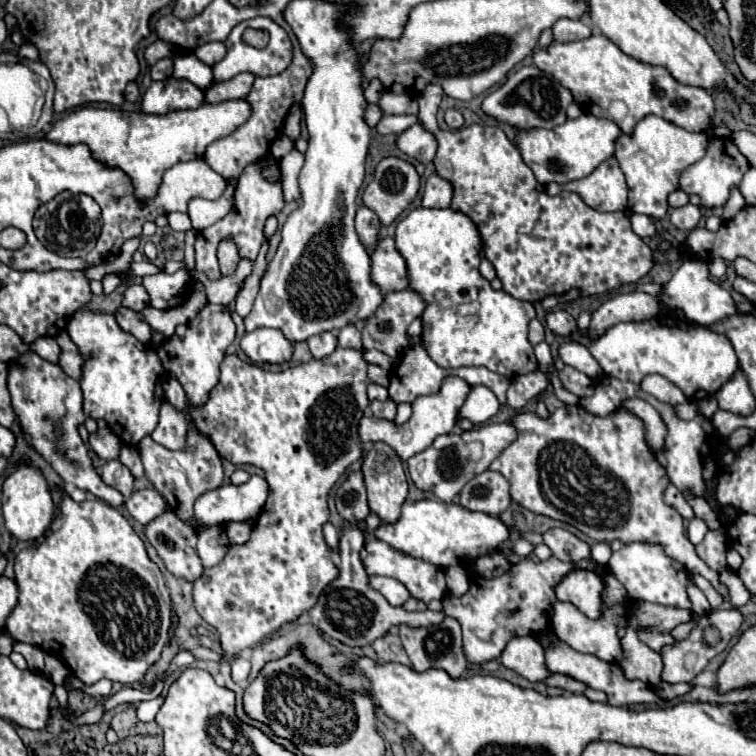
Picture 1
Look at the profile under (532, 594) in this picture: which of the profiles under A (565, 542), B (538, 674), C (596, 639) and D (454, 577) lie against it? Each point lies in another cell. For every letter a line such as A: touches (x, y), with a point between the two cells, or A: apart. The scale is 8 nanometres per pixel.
A: touches (562, 559)
B: touches (513, 638)
C: touches (552, 614)
D: touches (463, 594)

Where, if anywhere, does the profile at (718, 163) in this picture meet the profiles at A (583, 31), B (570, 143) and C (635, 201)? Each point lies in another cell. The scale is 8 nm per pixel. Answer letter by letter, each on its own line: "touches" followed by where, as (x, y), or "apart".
A: apart
B: apart
C: touches (692, 163)

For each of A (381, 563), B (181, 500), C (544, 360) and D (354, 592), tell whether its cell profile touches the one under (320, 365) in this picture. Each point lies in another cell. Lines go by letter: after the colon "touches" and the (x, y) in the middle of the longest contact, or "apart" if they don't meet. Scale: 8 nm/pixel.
A: apart
B: touches (208, 438)
C: apart
D: touches (324, 587)

